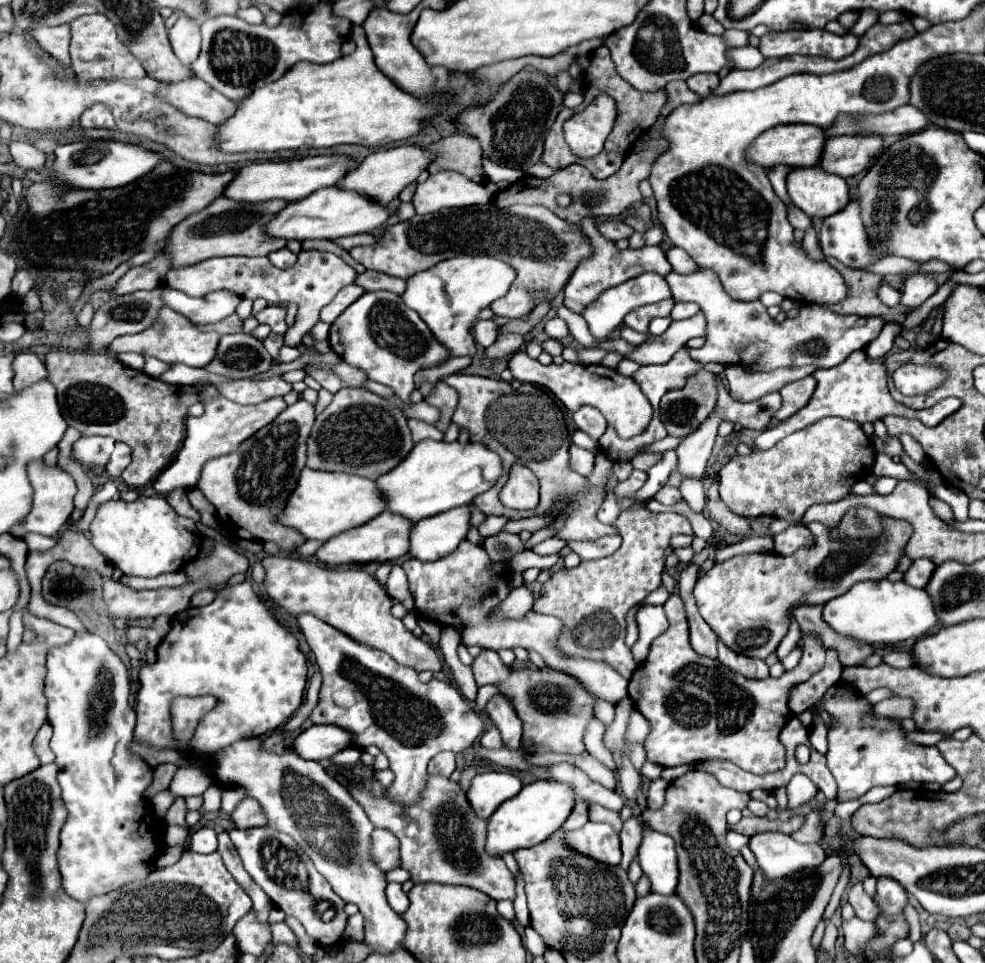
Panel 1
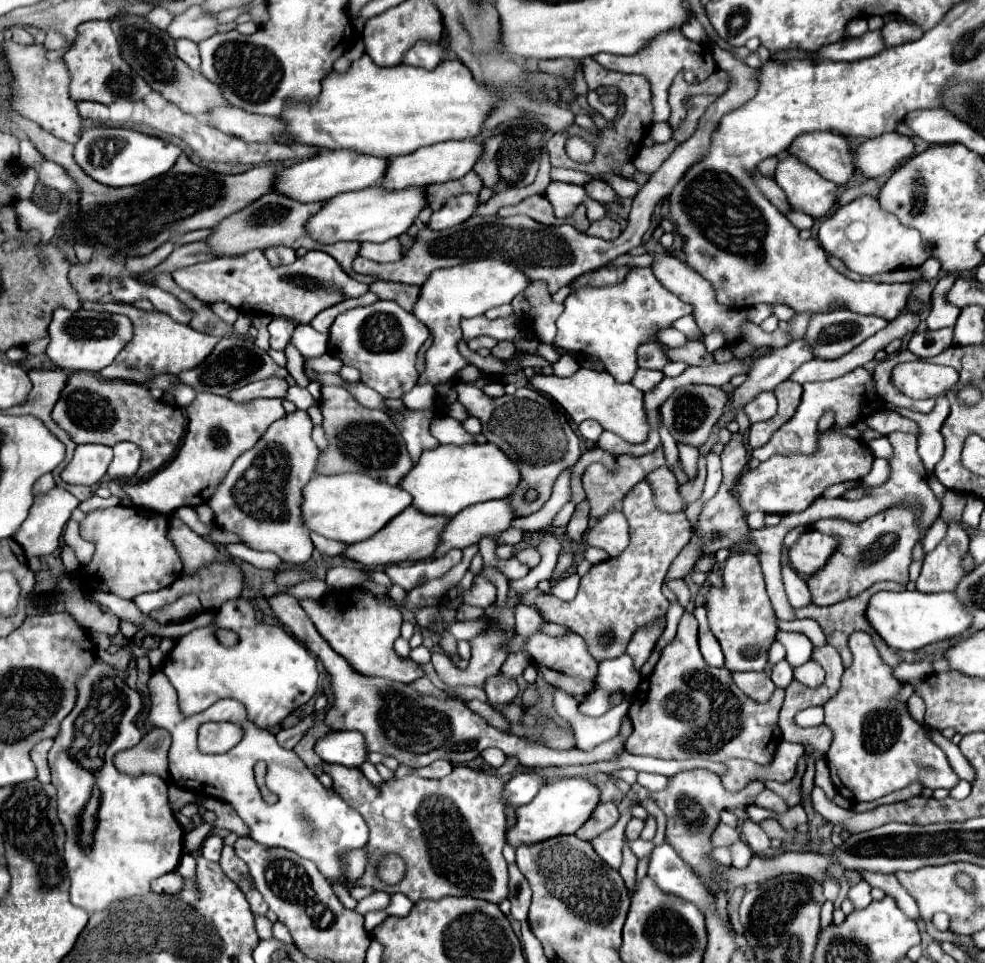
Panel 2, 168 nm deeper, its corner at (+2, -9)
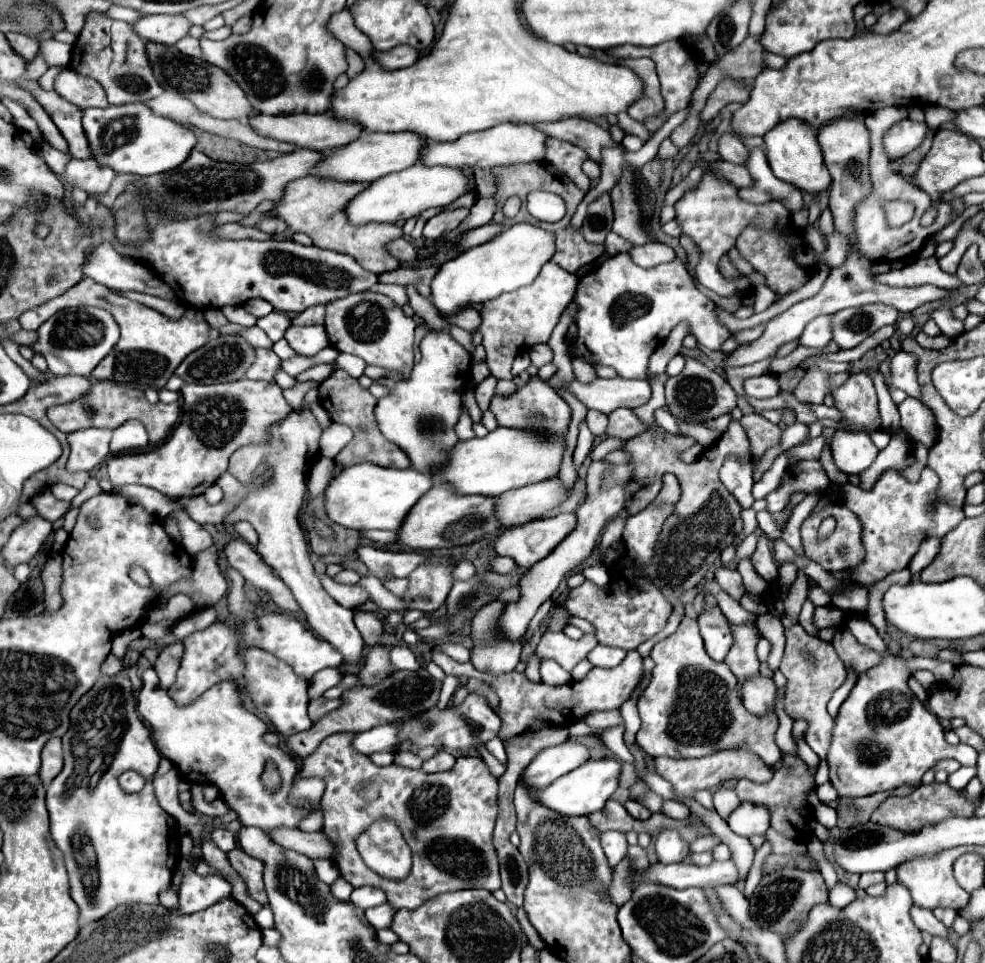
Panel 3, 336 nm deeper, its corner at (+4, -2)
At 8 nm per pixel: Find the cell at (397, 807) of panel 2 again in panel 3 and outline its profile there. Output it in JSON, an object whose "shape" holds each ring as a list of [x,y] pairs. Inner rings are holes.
{"shape":[[[333,734],[325,738],[313,754],[303,760],[301,776],[321,776],[327,784],[321,798],[325,818],[323,832],[337,846],[335,864],[341,876],[353,886],[375,886],[387,894],[387,902],[395,908],[415,910],[429,898],[443,892],[465,888],[485,888],[495,892],[501,888],[499,860],[491,836],[497,818],[497,778],[489,772],[479,756],[461,756],[447,772],[427,774],[421,768],[375,766],[367,756],[351,748],[353,734]],[[375,820],[393,820],[399,824],[405,842],[413,852],[413,868],[405,882],[411,886],[407,894],[395,894],[395,880],[377,876],[361,860],[355,840]]]}

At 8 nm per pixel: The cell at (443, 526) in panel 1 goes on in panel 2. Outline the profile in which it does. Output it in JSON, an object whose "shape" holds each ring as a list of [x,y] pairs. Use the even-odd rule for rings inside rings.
{"shape":[[[509,499],[471,505],[451,517],[435,557],[443,557],[447,549],[465,549],[473,543],[479,543],[483,537],[495,537],[497,533],[509,529],[515,519],[517,515]]]}

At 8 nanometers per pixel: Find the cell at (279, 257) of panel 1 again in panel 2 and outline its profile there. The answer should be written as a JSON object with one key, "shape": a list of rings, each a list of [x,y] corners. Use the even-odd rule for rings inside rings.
{"shape":[[[287,245],[267,247],[265,255],[267,255],[267,259],[271,259],[271,263],[283,263],[283,265],[287,265],[287,263],[295,261],[295,249],[287,247]]]}

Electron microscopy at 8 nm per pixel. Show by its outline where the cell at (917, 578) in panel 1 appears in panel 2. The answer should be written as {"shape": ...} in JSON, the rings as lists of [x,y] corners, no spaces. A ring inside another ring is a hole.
{"shape":[[[949,523],[947,535],[931,551],[925,561],[921,575],[917,579],[917,589],[923,593],[953,591],[965,575],[963,557],[969,549],[969,539],[957,523]]]}

